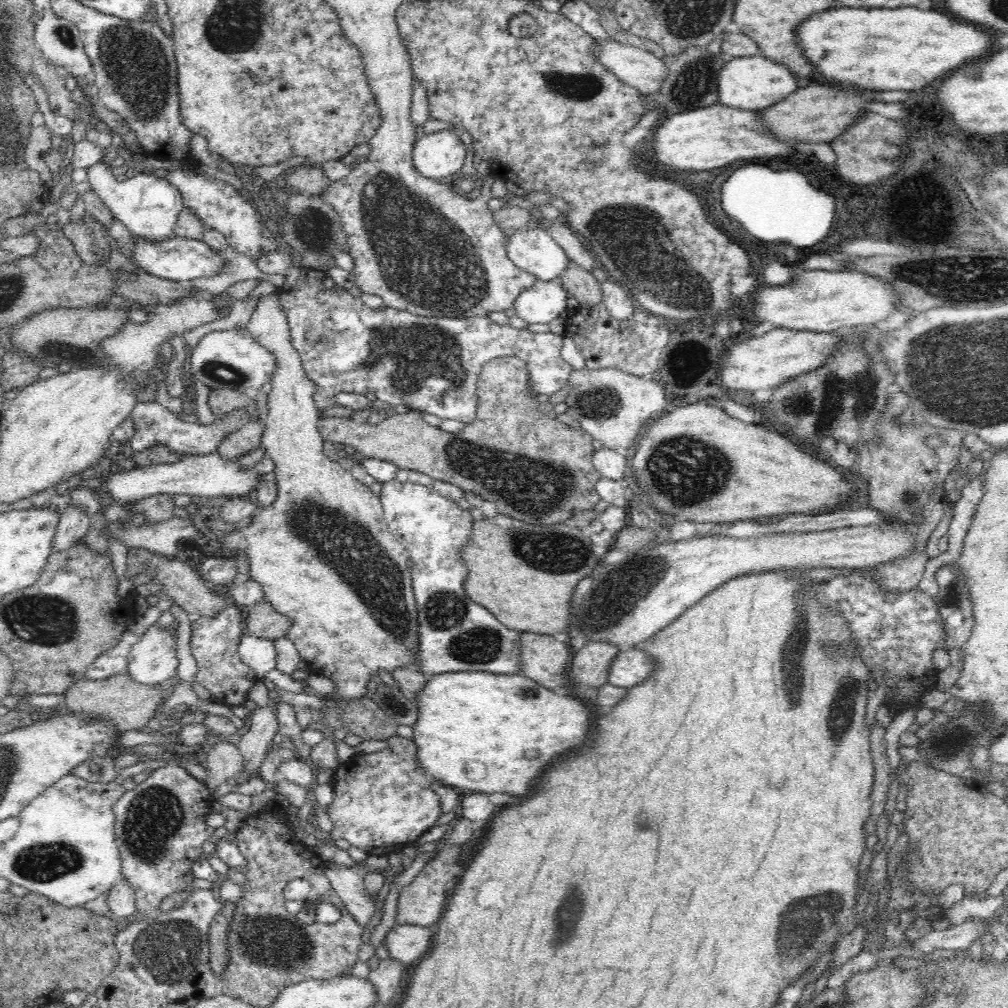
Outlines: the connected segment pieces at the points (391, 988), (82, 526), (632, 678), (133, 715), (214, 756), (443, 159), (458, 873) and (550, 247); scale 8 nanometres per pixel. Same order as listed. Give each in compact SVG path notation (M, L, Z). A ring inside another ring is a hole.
M390 957L382 960L375 969L369 972L367 979L371 981L376 989L379 1007L383 1004L388 1004L394 998L400 982L402 982L402 976L406 974L405 966L406 964Z
M70 503L68 508L60 511L52 553L69 550L89 532L91 517L82 510L84 509L76 509Z
M636 648L620 651L611 662L608 683L621 688L632 688L642 684L655 671L651 655Z
M126 672L104 680L88 680L83 677L63 693L62 705L72 713L111 720L120 731L139 730L146 727L153 714L162 707L162 694L164 690L161 686L138 684Z
M217 740L207 747L207 761L205 766L209 768L207 785L213 789L226 783L244 770L244 759L240 749L229 741Z
M444 129L432 134L420 134L412 149L414 168L422 175L434 180L447 180L456 174L466 162L466 146L454 131Z
M460 819L453 829L445 836L445 845L440 852L421 870L416 879L406 886L399 895L397 903L396 920L398 924L412 924L423 927L435 926L437 920L444 914L444 908L448 902L448 891L453 891L459 878L466 872L458 863L462 854L462 845L474 836L474 830L479 827L468 819Z
M539 227L536 229L520 228L514 229L514 233L508 236L507 253L510 260L519 268L530 274L533 274L542 281L554 280L560 276L561 272L568 266L570 262L565 250L544 230Z

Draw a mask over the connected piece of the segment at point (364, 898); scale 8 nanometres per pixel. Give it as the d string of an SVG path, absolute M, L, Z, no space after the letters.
M369 855L363 865L352 867L340 866L332 862L325 863L324 875L332 884L337 896L341 898L349 915L360 926L369 924L375 914L376 898L366 891L365 877L388 866L387 857L376 855Z

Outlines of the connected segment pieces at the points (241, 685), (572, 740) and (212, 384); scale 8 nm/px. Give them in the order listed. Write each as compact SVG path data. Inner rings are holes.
M229 604L219 612L219 615L197 617L191 624L190 650L198 667L195 682L208 690L213 702L235 707L237 711L240 711L248 692L258 680L254 670L241 659L237 652L240 637L246 634L246 608L246 606Z
M434 673L415 695L417 719L411 727L419 766L431 780L439 780L457 790L524 796L532 790L538 774L552 762L552 756L580 748L590 738L590 711L581 697L570 692L552 691L520 674Z
M247 329L212 331L200 339L190 358L191 380L200 380L211 389L267 388L275 371L275 356L264 348Z

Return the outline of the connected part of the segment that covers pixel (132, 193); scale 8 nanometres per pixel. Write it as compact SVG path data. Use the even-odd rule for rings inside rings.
M103 161L87 168L87 181L94 192L106 204L113 216L123 222L134 237L148 241L161 241L176 237L173 231L179 211L185 209L179 188L170 184L164 177L138 173L123 182L116 179L112 168Z

